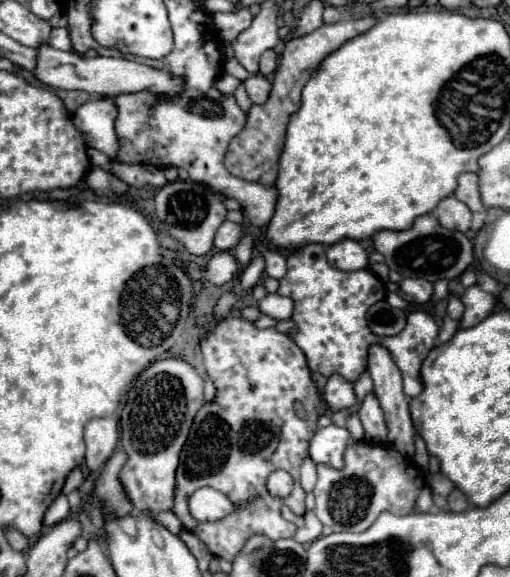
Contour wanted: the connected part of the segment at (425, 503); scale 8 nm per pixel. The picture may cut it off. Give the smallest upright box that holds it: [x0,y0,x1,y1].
[417,487,433,511]

